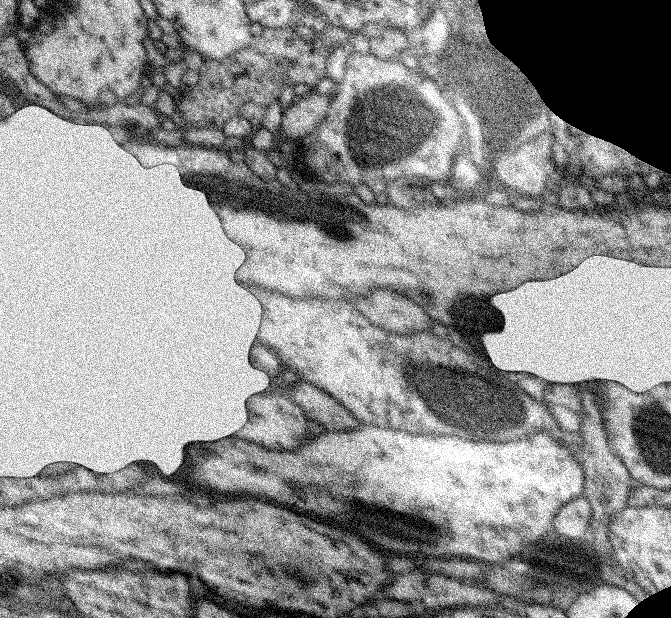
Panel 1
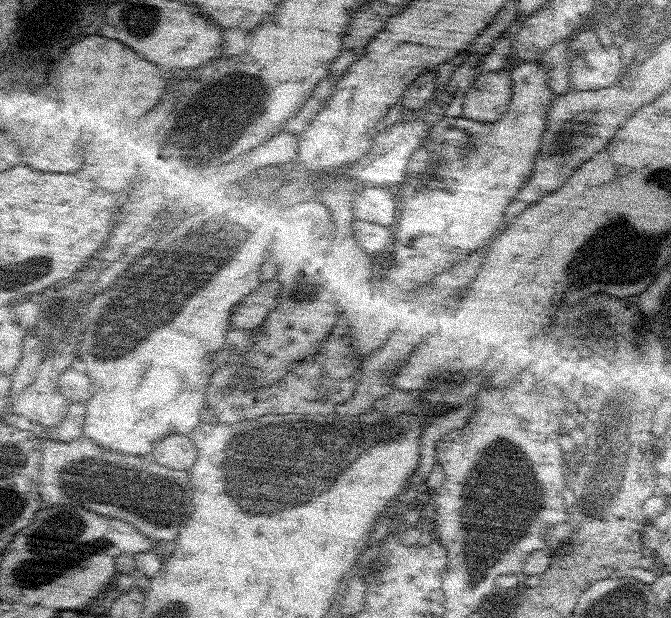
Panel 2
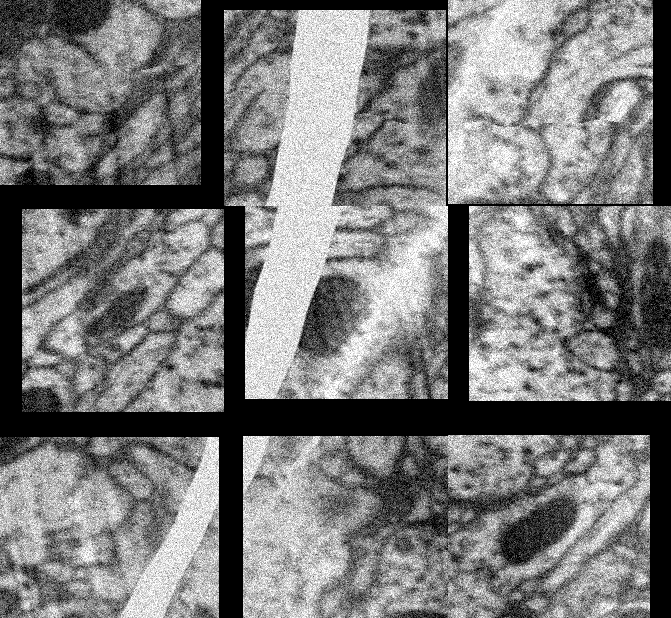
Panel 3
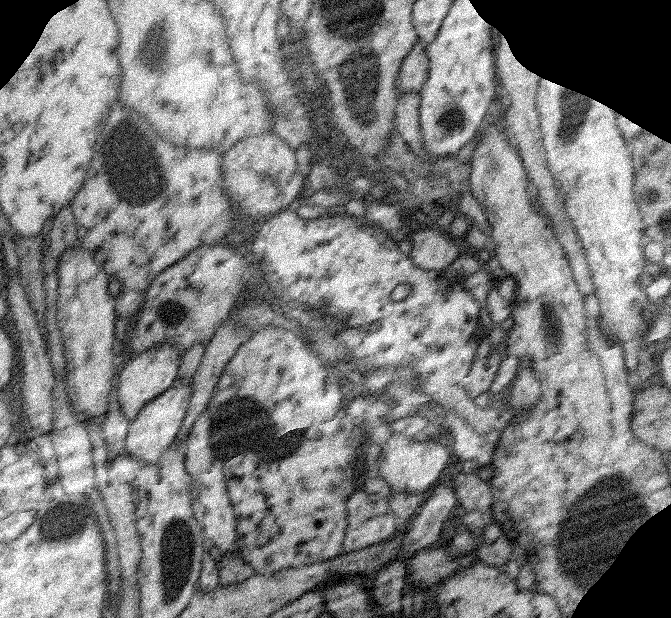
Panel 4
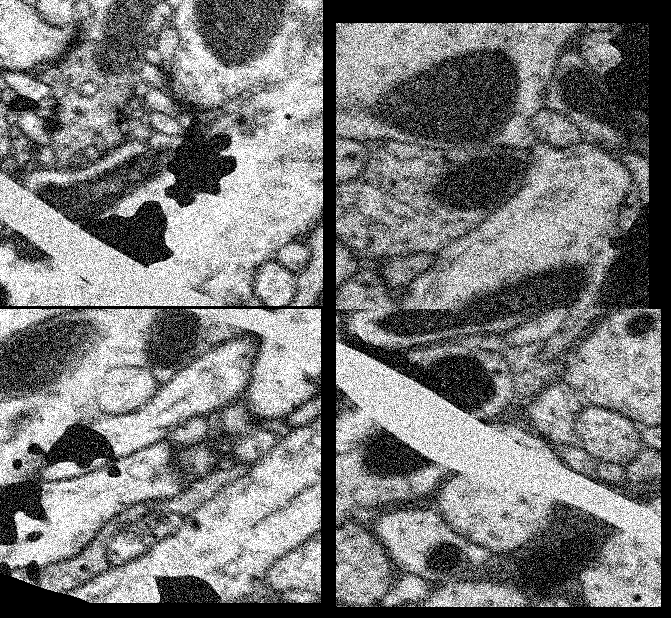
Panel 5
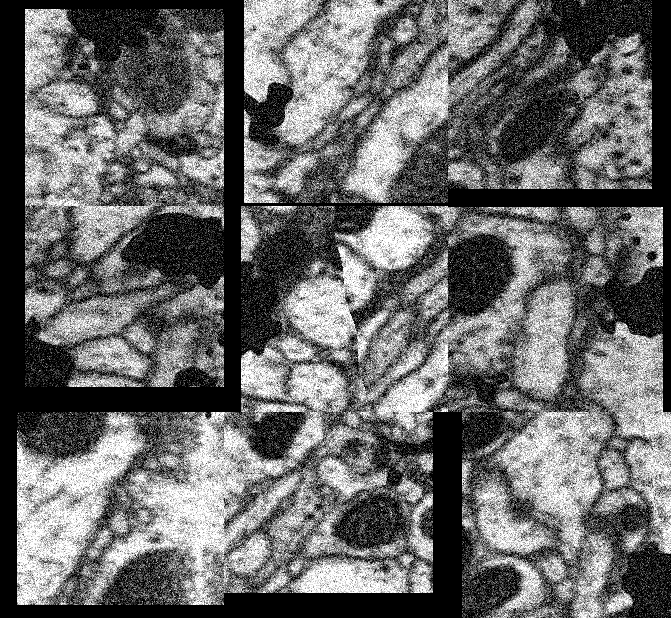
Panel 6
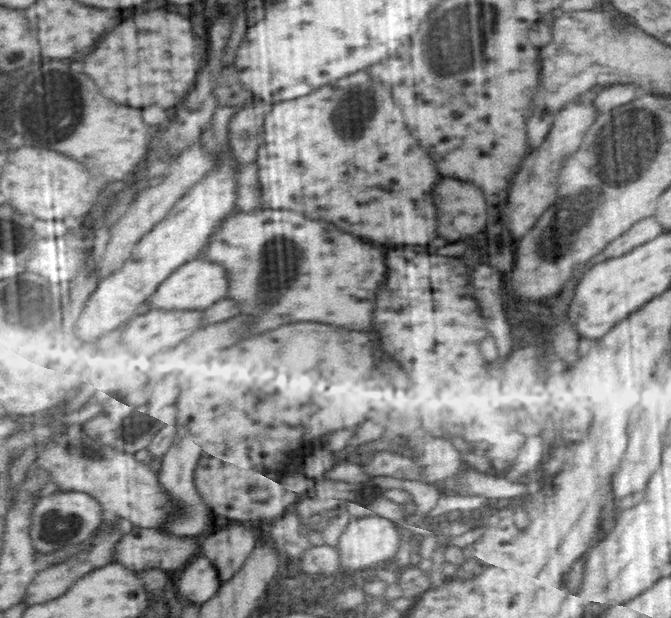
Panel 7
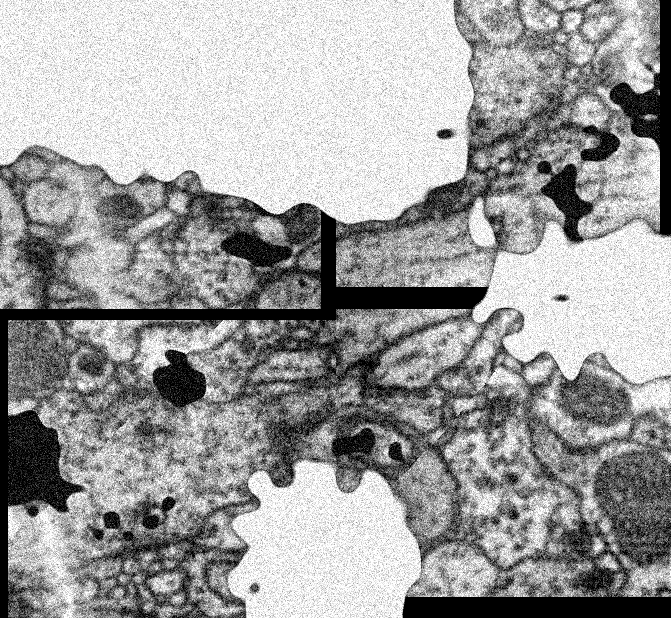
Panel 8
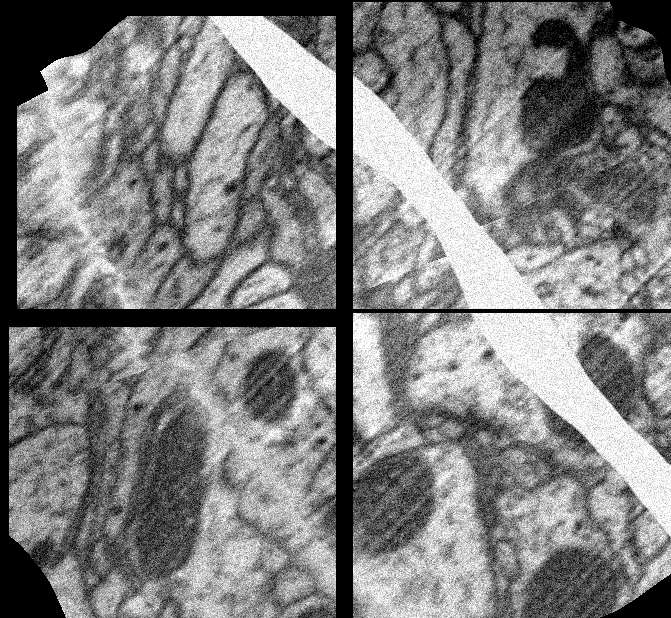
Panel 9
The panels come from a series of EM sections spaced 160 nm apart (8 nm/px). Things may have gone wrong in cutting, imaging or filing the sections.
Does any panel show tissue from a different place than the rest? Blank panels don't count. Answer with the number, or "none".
8

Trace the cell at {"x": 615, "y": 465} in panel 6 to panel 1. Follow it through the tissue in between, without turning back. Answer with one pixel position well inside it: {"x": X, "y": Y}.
{"x": 562, "y": 399}

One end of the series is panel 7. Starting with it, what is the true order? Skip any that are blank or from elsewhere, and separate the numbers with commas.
7, 4, 3, 6, 9, 2, 5, 1

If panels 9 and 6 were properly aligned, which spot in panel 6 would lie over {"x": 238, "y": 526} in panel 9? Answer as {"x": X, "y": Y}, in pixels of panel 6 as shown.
{"x": 578, "y": 166}

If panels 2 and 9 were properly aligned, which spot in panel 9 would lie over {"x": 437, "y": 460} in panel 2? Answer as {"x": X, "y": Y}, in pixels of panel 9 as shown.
{"x": 495, "y": 426}

